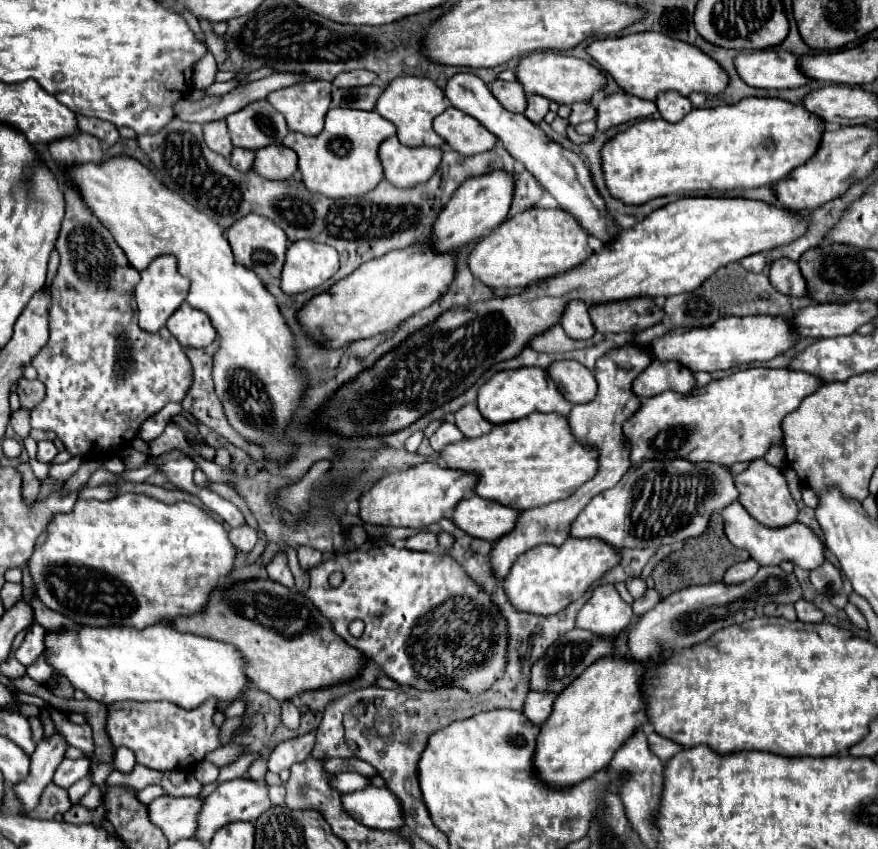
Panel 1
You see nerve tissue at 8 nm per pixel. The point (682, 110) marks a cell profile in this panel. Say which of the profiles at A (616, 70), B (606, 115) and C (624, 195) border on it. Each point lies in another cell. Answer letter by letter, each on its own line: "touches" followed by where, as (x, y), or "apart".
A: touches (671, 90)
B: touches (656, 108)
C: touches (678, 120)

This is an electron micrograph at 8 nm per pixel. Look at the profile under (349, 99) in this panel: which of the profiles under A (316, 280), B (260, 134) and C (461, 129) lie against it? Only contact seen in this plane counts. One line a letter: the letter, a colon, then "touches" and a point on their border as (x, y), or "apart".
A: apart
B: apart
C: apart

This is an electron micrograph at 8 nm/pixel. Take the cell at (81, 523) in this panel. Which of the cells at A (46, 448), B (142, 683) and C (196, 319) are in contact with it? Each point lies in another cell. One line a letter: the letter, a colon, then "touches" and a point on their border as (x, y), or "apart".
A: apart
B: touches (124, 625)
C: apart

